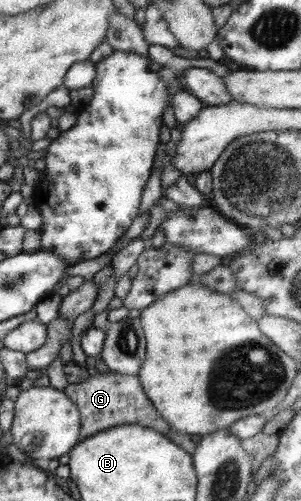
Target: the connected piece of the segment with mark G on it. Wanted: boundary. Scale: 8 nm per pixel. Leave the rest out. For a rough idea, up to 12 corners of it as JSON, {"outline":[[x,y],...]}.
{"outline":[[98,372],[64,392],[80,412],[81,441],[113,426],[142,425],[190,454],[136,376]]}

